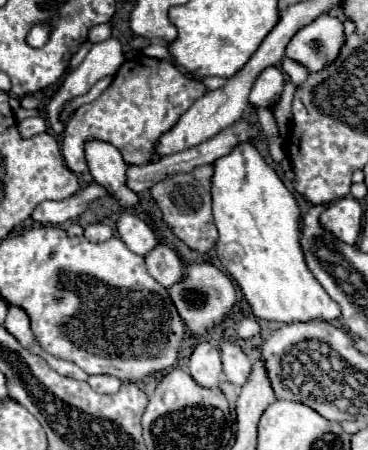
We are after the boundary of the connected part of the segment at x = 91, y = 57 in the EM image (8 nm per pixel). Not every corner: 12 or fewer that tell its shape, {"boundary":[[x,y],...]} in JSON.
{"boundary":[[118,39],[92,45],[78,69],[46,107],[54,133],[72,97],[84,95],[98,79],[114,75],[124,63]]}

